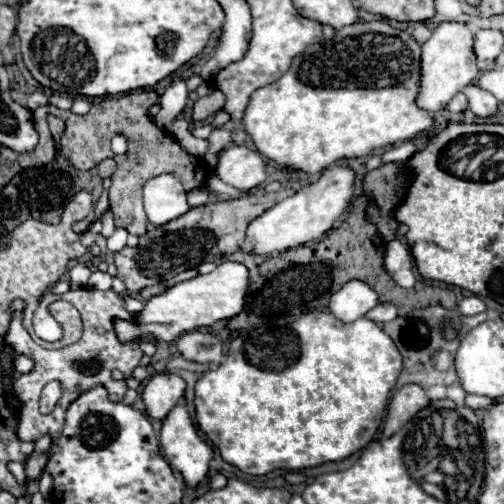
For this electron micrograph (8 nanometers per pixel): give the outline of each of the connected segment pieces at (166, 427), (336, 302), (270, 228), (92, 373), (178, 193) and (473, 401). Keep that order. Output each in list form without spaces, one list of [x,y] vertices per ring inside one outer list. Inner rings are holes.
[[[178,404],[176,408],[172,408],[172,412],[168,412],[168,416],[162,420],[162,430],[160,430],[160,450],[162,450],[162,456],[168,460],[168,464],[172,468],[176,468],[186,484],[190,486],[196,486],[198,482],[202,482],[208,474],[208,462],[212,458],[212,448],[206,446],[206,442],[198,436],[196,428],[194,428],[194,422],[190,420],[188,416],[188,410]]]
[[[350,280],[330,298],[330,312],[342,322],[354,322],[366,316],[378,304],[378,294],[374,288],[364,284],[362,280]]]
[[[336,166],[324,170],[318,182],[300,188],[294,196],[284,198],[282,202],[260,214],[256,220],[248,224],[248,232],[246,232],[246,240],[252,246],[252,254],[272,256],[286,252],[288,248],[296,248],[300,244],[318,240],[334,226],[340,214],[348,208],[352,198],[352,182],[354,182],[354,172],[350,168]]]
[[[80,288],[80,290],[72,290],[72,292],[66,292],[64,296],[54,296],[54,294],[46,294],[46,298],[38,304],[38,308],[46,308],[50,302],[58,300],[58,298],[64,298],[66,302],[74,304],[76,310],[82,310],[82,324],[84,324],[84,334],[82,338],[76,342],[76,344],[70,344],[66,348],[60,348],[60,350],[46,350],[42,346],[38,346],[32,336],[26,332],[26,328],[22,326],[22,314],[18,312],[18,308],[14,310],[14,318],[10,322],[10,330],[6,334],[6,342],[20,354],[28,356],[30,360],[34,360],[34,368],[32,372],[20,376],[14,380],[12,384],[12,390],[14,390],[14,396],[20,400],[22,408],[20,408],[20,414],[18,414],[18,438],[24,440],[24,442],[36,442],[38,438],[42,436],[50,436],[52,440],[58,440],[60,438],[60,432],[62,432],[62,426],[64,426],[64,414],[66,414],[66,408],[72,400],[76,400],[82,392],[90,390],[92,386],[96,384],[104,384],[106,390],[108,390],[108,396],[112,402],[120,402],[126,394],[126,384],[124,380],[114,380],[114,372],[120,372],[124,378],[126,376],[132,376],[132,370],[138,366],[140,358],[142,358],[142,350],[138,348],[138,342],[130,342],[130,344],[124,344],[116,338],[116,332],[114,332],[114,326],[112,326],[112,318],[130,318],[130,312],[124,308],[124,302],[122,298],[112,292],[112,290],[96,290],[96,288]],[[52,380],[58,380],[62,384],[62,398],[58,400],[56,408],[52,414],[44,416],[40,414],[38,410],[38,398],[40,398],[40,392],[42,388],[52,382]]]
[[[160,174],[144,184],[144,210],[154,226],[162,226],[190,210],[180,180],[172,174]]]
[[[468,394],[466,396],[466,406],[472,408],[472,410],[480,410],[480,408],[486,408],[486,406],[492,406],[496,400],[488,398],[488,396],[476,396],[476,394]]]

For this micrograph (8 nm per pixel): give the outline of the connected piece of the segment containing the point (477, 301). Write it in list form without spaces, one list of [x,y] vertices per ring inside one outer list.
[[[468,296],[468,298],[464,298],[462,302],[460,302],[460,312],[464,314],[464,316],[474,316],[474,314],[478,314],[478,312],[484,312],[488,306],[482,302],[482,298],[480,296]]]

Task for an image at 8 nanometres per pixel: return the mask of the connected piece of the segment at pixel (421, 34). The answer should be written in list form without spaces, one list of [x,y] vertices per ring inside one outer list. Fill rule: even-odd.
[[[416,22],[416,24],[412,24],[412,36],[414,36],[420,44],[426,42],[426,40],[430,38],[430,34],[432,34],[432,30],[428,28],[426,22]]]

